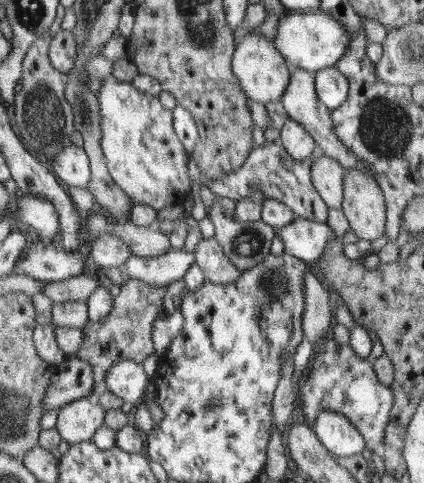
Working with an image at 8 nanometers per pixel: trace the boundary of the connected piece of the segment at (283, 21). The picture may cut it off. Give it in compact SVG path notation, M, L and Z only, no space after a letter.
M286 9L285 14L279 17L276 35L273 42L280 54L288 59L288 64L316 73L326 67L336 66L336 61L344 56L350 35L333 17L320 12Z

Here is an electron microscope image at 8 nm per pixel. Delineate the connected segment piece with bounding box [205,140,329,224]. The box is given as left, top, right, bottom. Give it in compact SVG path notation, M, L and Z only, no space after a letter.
M278 140L271 144L260 144L258 148L252 147L252 152L248 155L248 160L242 168L216 177L216 179L205 180L205 182L214 194L230 198L236 202L241 198L250 196L254 189L260 189L266 198L275 198L290 207L298 218L324 224L327 222L329 207L314 188L310 170L312 161L314 158L294 160L286 148L282 146L281 141Z

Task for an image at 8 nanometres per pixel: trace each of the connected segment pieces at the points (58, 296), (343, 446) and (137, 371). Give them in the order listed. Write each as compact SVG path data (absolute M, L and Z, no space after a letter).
M80 274L70 278L47 281L42 294L46 294L54 303L66 301L87 302L94 289L103 283L103 279L98 276Z
M324 409L316 415L312 431L319 442L336 457L351 457L364 450L363 436L340 411Z
M120 359L108 369L104 377L106 388L124 401L137 406L138 400L144 396L146 388L146 372L142 363L130 359Z

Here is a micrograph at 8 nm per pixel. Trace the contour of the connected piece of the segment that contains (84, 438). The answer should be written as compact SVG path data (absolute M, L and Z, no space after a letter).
M87 397L70 401L60 407L57 414L55 430L70 445L91 441L94 432L104 424L104 416L107 416L100 403L90 402Z

